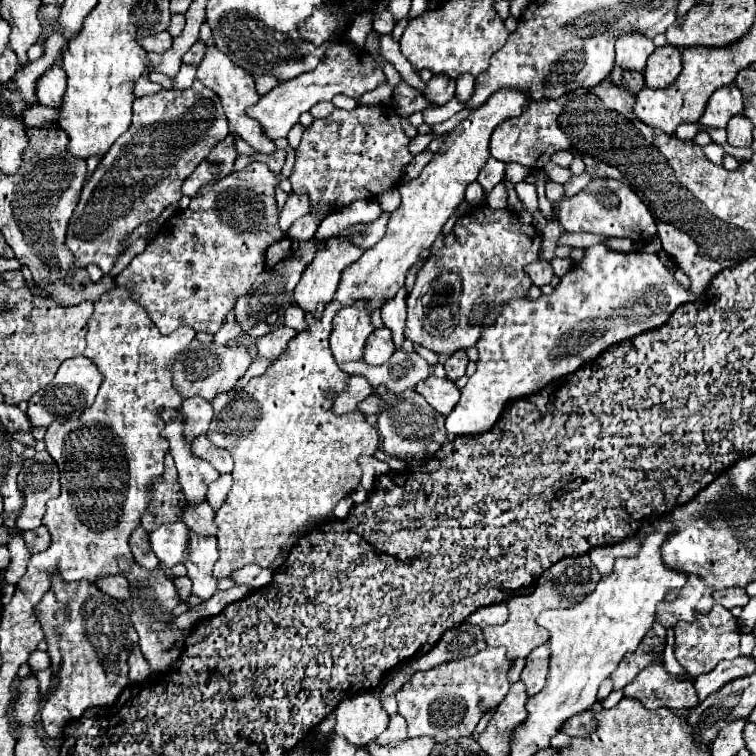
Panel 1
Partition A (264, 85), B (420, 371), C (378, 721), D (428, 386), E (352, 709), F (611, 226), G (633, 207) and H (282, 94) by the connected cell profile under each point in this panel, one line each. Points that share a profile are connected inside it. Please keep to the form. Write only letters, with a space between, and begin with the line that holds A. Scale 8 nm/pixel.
A
B
C E
D
F G
H

